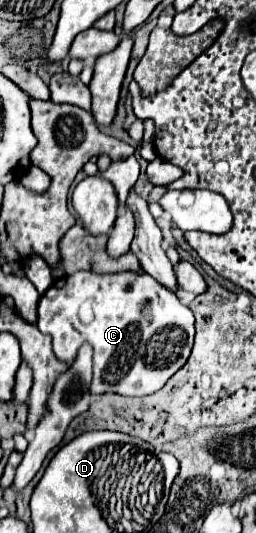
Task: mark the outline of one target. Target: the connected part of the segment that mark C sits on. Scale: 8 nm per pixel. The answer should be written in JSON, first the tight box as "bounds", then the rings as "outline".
{"bounds":[38,271,194,397],"outline":[[[76,271],[74,275],[60,277],[52,283],[52,287],[42,295],[38,303],[38,329],[44,335],[52,337],[52,349],[56,357],[68,365],[76,361],[78,349],[88,343],[94,349],[94,377],[90,383],[90,393],[120,393],[132,397],[150,395],[166,385],[166,381],[184,367],[190,357],[194,343],[194,315],[192,311],[176,297],[176,293],[168,291],[162,283],[156,283],[148,273],[90,273]]]}

